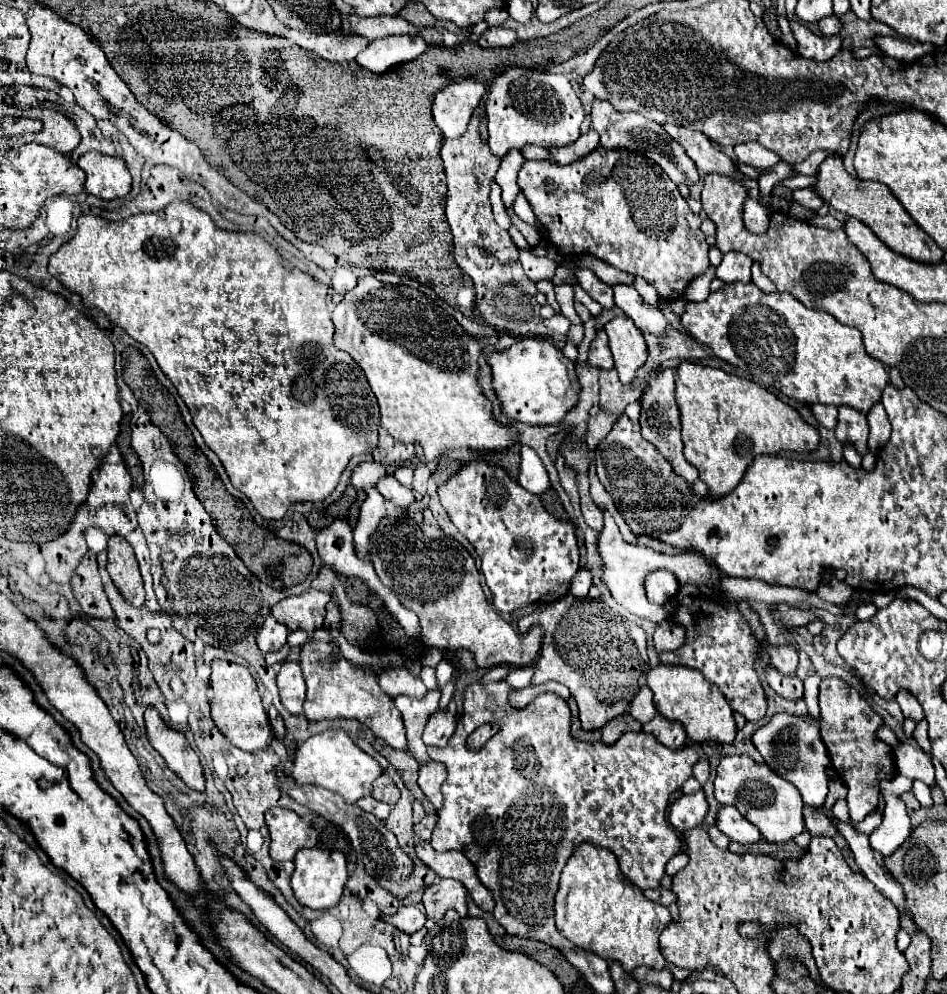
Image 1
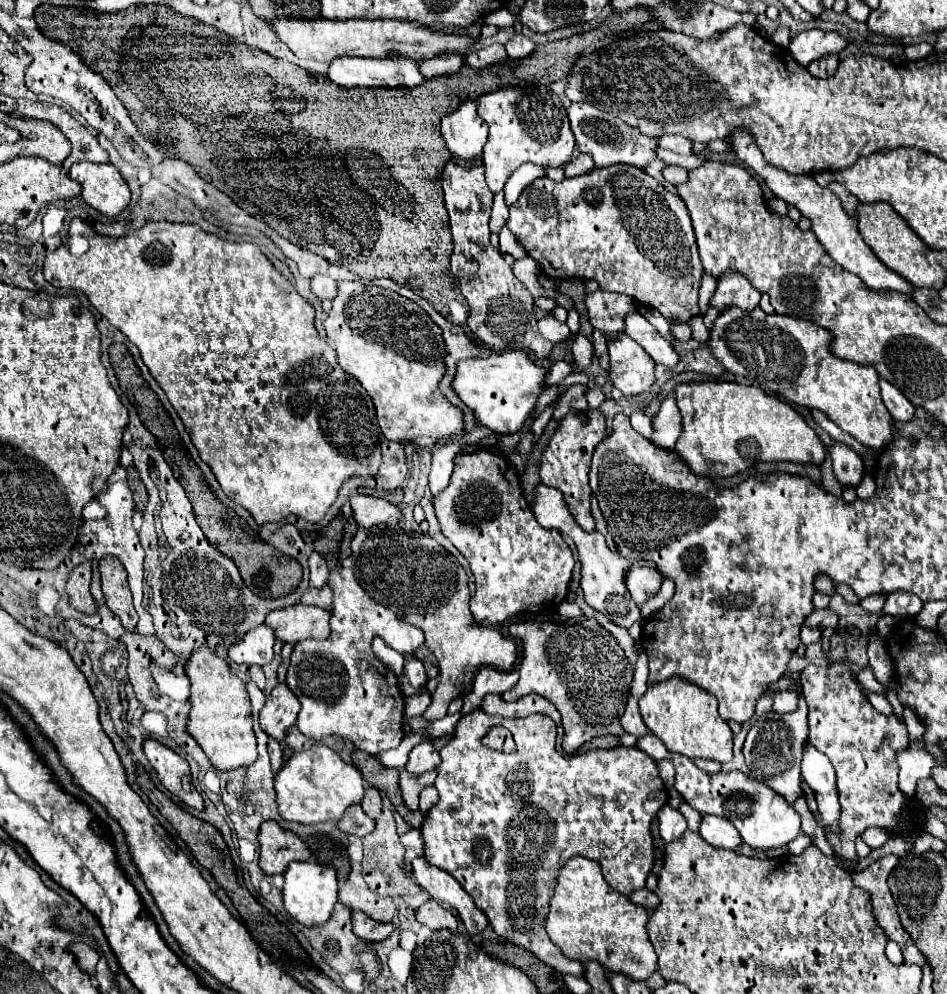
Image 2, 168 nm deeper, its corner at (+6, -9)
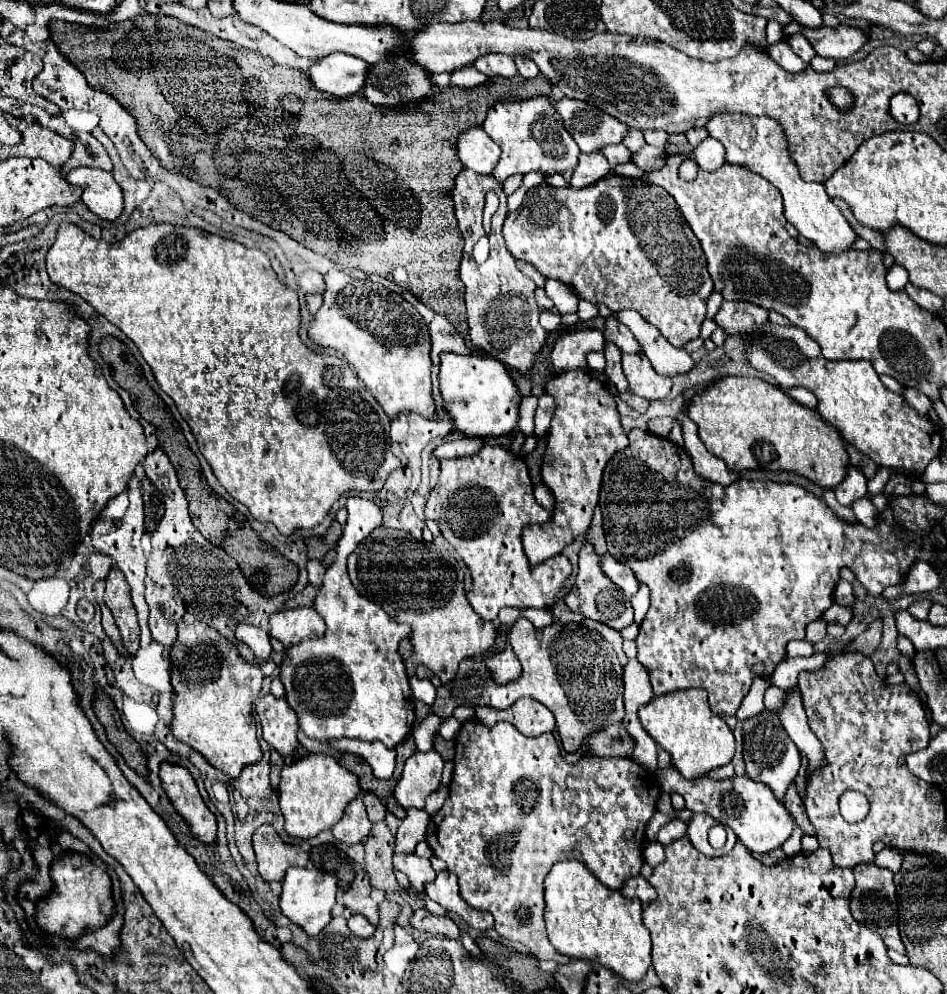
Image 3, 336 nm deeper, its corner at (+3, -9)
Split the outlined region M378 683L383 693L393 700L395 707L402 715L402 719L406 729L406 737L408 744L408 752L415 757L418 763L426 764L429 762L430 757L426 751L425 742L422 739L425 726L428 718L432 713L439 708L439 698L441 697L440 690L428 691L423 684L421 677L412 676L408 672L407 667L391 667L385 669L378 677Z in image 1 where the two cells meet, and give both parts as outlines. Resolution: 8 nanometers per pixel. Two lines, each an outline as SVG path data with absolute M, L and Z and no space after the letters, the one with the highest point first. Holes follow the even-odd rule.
M391 667L385 669L378 677L378 683L383 693L394 700L398 695L408 695L417 700L427 694L421 677L412 676L407 667Z
M440 690L428 691L423 698L417 700L408 695L398 695L393 702L402 715L406 729L408 752L418 763L426 764L430 757L422 739L428 718L439 708Z

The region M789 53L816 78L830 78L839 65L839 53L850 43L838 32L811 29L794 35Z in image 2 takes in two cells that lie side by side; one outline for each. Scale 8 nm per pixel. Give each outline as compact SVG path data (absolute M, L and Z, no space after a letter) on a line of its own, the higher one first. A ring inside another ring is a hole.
M811 29L794 35L790 40L789 53L801 66L806 67L818 58L838 55L850 43L838 32Z
M828 55L827 57L818 58L807 65L807 70L816 78L830 78L834 75L839 65L839 55Z

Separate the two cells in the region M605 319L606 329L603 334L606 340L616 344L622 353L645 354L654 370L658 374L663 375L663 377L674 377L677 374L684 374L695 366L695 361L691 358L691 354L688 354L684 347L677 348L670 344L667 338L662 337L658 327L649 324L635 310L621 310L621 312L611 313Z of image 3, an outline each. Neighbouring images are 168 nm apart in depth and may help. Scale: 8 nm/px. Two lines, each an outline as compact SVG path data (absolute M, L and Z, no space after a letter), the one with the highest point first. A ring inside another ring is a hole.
M621 310L617 312L617 318L633 332L642 347L642 353L658 374L674 377L689 372L695 366L691 354L684 347L677 348L670 344L667 338L662 337L658 327L649 324L635 310Z
M611 313L605 322L606 329L603 334L607 341L616 344L622 353L639 354L642 353L642 347L636 340L633 332L623 322L619 322L617 313Z

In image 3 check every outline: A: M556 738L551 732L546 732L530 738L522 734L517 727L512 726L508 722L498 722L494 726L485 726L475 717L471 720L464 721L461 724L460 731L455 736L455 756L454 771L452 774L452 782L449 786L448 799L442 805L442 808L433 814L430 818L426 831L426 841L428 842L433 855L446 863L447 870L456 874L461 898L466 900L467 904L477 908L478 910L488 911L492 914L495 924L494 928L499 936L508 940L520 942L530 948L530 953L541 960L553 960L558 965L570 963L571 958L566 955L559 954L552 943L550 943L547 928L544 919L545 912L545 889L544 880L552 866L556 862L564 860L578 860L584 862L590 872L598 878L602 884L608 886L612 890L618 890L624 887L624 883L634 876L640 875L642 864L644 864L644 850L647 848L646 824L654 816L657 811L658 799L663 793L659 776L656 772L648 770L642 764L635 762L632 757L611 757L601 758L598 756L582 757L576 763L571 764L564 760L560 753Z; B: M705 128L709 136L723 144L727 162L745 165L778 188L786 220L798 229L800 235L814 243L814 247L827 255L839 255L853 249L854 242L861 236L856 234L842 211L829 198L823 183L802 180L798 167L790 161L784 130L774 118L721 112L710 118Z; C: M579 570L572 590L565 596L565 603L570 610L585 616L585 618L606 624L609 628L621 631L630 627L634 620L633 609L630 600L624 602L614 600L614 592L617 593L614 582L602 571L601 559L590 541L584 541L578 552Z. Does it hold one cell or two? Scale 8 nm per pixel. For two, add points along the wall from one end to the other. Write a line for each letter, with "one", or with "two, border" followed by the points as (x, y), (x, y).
A: one
B: one
C: one

